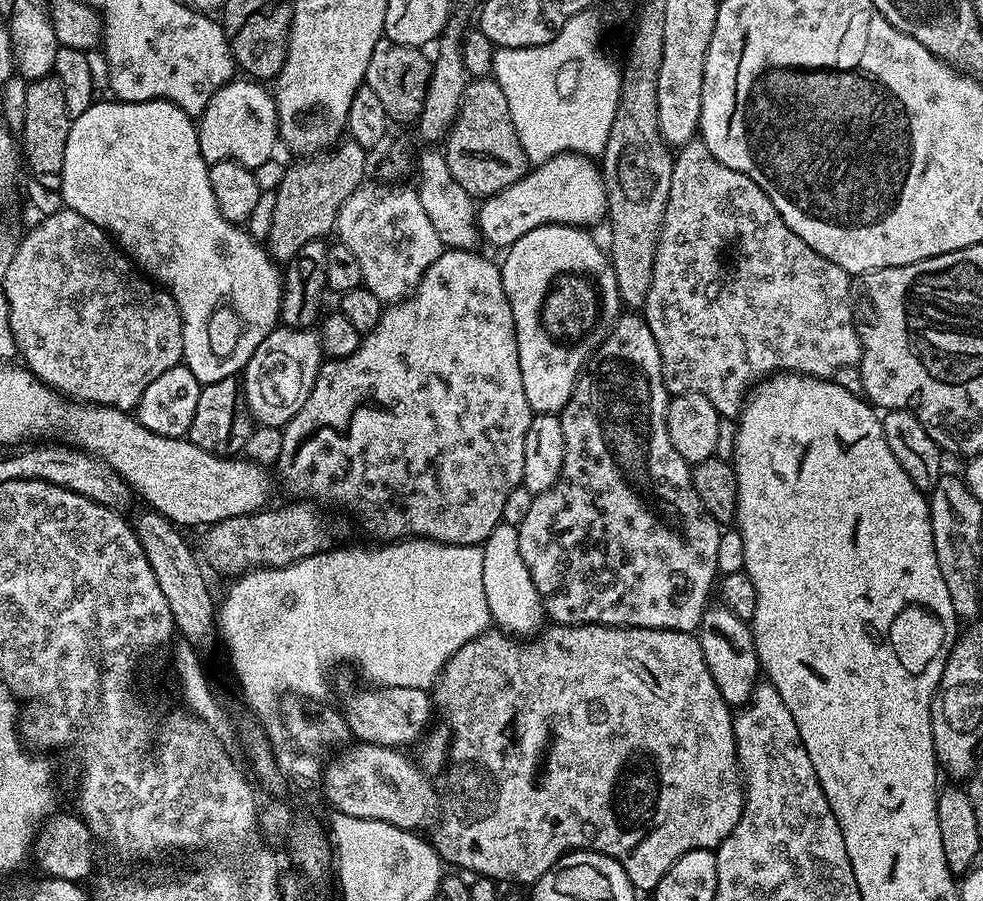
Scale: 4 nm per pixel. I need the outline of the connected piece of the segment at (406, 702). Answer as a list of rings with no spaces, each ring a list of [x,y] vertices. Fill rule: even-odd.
[[[364,686],[361,692],[352,692],[345,698],[342,715],[346,718],[353,737],[359,743],[404,750],[407,749],[407,744],[413,743],[412,745],[415,745],[425,735],[426,729],[429,727],[430,721],[434,716],[434,705],[431,695],[423,688]]]

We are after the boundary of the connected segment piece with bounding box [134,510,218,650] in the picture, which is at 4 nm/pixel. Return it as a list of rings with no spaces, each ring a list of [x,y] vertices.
[[[143,511],[134,519],[136,537],[150,562],[150,570],[154,570],[154,578],[158,578],[158,586],[162,586],[166,606],[170,606],[170,614],[176,623],[176,632],[184,635],[193,649],[214,647],[218,644],[218,606],[214,600],[212,602],[212,592],[204,577],[205,569],[197,553],[194,548],[192,553],[191,546],[184,541],[185,533],[177,525],[162,514]]]

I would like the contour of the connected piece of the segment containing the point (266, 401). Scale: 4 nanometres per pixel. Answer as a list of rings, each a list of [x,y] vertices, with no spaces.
[[[278,326],[266,338],[262,338],[258,350],[250,354],[242,373],[242,400],[253,421],[271,428],[283,429],[285,424],[302,410],[302,402],[310,398],[314,382],[325,359],[320,345],[320,333],[312,328],[285,328]]]

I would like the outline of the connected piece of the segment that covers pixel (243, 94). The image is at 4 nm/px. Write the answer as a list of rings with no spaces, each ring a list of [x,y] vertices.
[[[233,78],[227,84],[223,84],[210,98],[206,110],[198,117],[198,146],[202,158],[208,165],[226,162],[227,160],[236,160],[242,166],[254,169],[262,165],[267,160],[273,159],[272,152],[278,148],[278,133],[280,123],[276,117],[276,101],[273,93],[268,92],[263,83],[257,82],[251,78]]]

